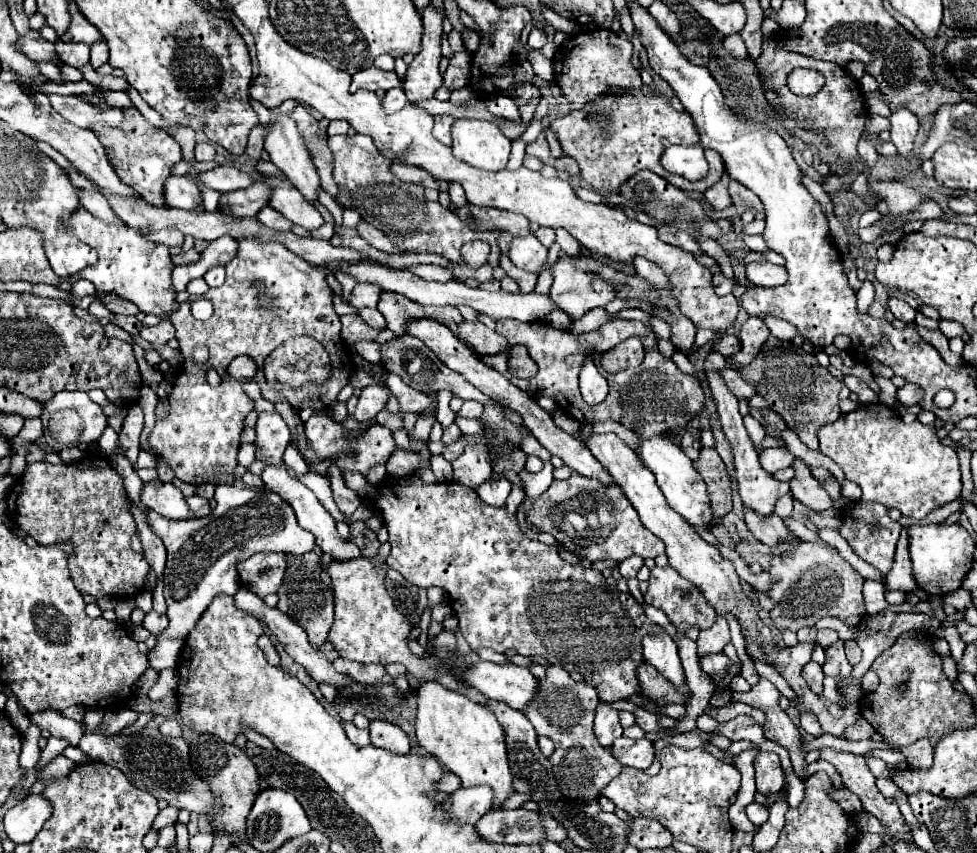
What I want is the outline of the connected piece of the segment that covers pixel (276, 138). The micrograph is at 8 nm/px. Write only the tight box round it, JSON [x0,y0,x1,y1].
[265,117,321,205]

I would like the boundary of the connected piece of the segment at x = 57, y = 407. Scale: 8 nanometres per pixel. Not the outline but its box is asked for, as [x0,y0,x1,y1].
[41,391,107,447]

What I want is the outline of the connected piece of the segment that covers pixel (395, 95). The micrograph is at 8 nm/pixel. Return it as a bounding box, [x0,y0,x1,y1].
[381,87,409,113]

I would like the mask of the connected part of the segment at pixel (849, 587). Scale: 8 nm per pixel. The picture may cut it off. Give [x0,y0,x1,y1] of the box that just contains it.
[765,543,865,633]

